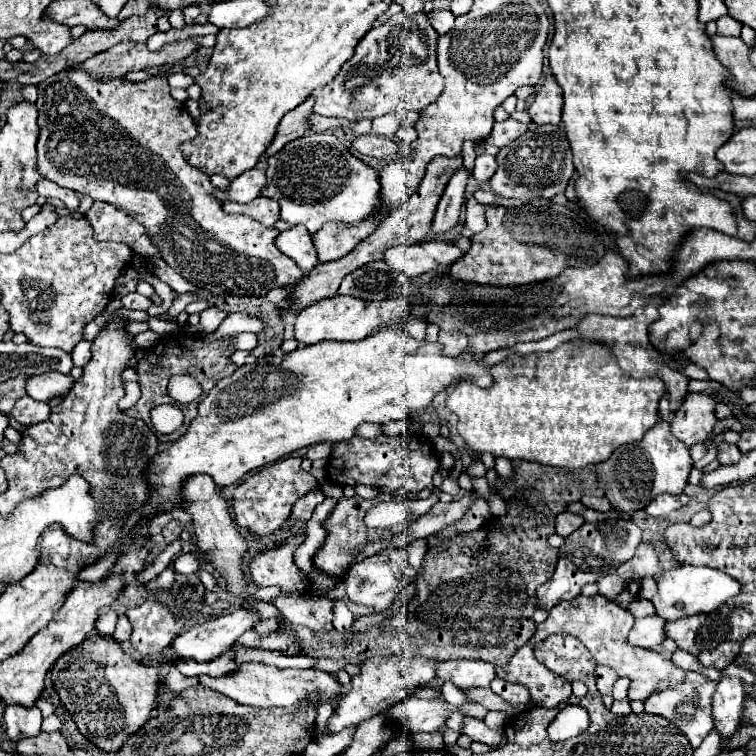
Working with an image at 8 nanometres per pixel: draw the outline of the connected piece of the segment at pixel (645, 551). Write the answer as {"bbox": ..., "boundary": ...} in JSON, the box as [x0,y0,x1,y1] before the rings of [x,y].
{"bbox":[597,541,659,607],"boundary":[[[641,541],[637,547],[637,553],[621,563],[615,573],[603,577],[597,581],[599,593],[609,597],[615,605],[627,607],[635,595],[637,595],[637,583],[645,577],[657,577],[659,575],[659,553],[655,549],[653,541]]]}

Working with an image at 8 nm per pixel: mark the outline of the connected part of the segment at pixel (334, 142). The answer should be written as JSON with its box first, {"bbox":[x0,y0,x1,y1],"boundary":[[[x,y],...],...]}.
{"bbox":[261,133,383,233],"boundary":[[[311,133],[287,143],[279,153],[267,161],[267,185],[261,191],[263,197],[275,199],[281,209],[281,219],[289,225],[305,225],[309,233],[317,233],[325,223],[359,223],[371,219],[383,211],[379,171],[369,163],[357,159],[333,133]]]}

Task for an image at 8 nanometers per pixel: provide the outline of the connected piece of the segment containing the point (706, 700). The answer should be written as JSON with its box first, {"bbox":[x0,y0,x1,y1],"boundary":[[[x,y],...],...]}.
{"bbox":[645,671,715,747],"boundary":[[[685,671],[685,679],[683,683],[671,687],[671,689],[663,689],[659,693],[653,693],[651,697],[645,699],[645,711],[653,713],[653,715],[663,715],[667,717],[671,723],[675,723],[691,741],[693,747],[697,747],[703,737],[715,729],[715,721],[713,721],[713,711],[711,711],[711,699],[713,699],[713,691],[715,691],[715,681],[707,679],[705,675],[697,673],[697,671]]]}

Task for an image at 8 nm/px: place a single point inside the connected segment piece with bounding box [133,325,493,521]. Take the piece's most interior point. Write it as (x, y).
(267, 409)

